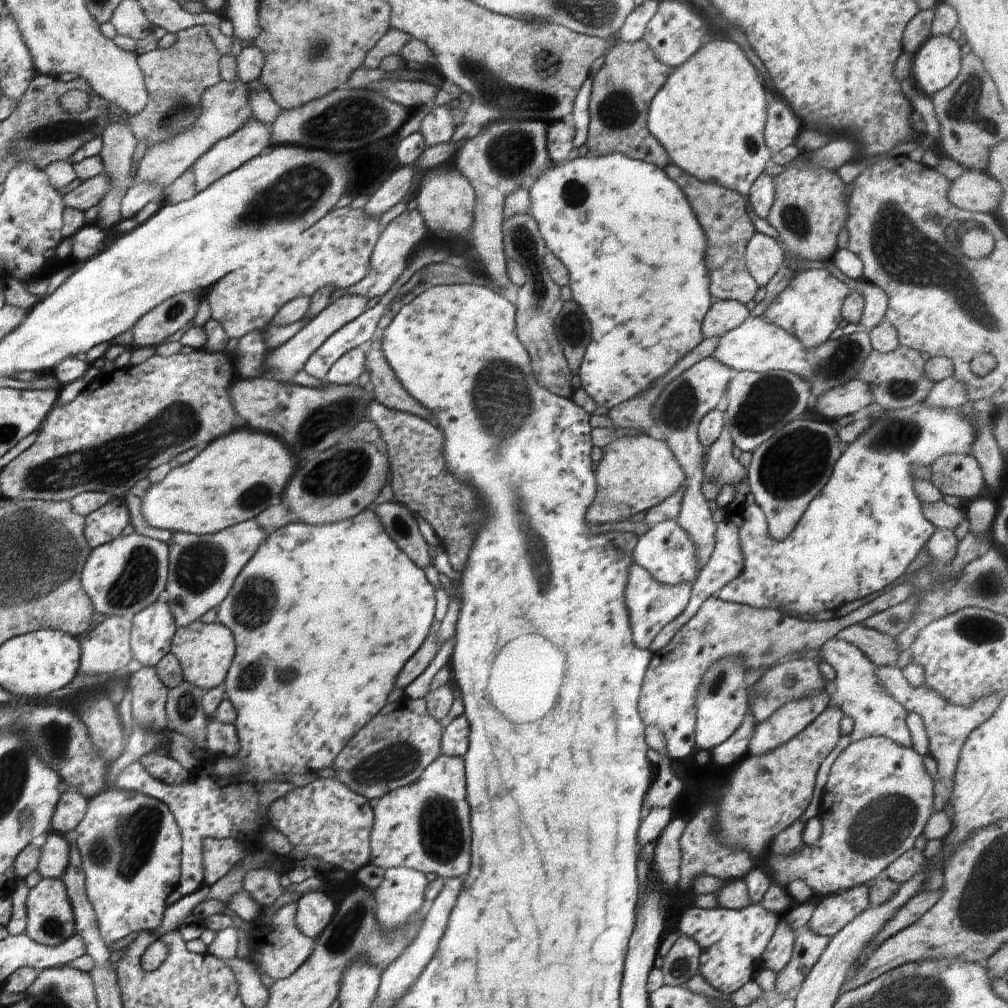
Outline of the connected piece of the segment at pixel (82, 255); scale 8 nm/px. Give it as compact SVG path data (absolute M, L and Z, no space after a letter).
M94 223L85 224L70 238L72 260L88 260L106 248L104 231Z

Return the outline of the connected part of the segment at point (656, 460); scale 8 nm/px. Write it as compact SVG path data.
M646 433L627 435L601 449L602 459L595 472L596 496L586 510L586 522L592 526L630 520L632 516L660 504L674 492L680 493L686 482L682 466L662 438Z

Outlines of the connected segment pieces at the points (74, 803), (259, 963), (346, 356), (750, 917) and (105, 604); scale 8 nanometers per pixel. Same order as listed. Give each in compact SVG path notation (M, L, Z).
M64 792L51 821L52 831L60 834L73 832L86 816L87 810L87 798L80 792Z
M296 901L279 908L270 922L265 922L261 917L252 920L251 924L254 925L252 930L254 939L250 939L249 948L252 953L259 956L258 959L256 956L252 958L258 976L264 973L274 980L285 979L294 974L310 958L314 950L315 939L302 934L296 926Z
M360 347L353 348L344 353L326 373L325 382L332 384L355 383L362 372L365 371L366 354Z
M760 903L746 908L732 909L701 909L690 907L682 916L678 924L678 933L694 938L701 950L699 970L712 988L723 994L731 994L753 980L754 974L764 966L762 953L770 942L780 917L766 910Z
M134 531L91 549L81 575L83 589L91 597L96 616L104 614L104 617L131 620L136 613L164 597L169 572L169 545Z

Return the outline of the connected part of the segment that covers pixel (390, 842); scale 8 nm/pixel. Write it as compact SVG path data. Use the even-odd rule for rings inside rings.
M438 755L420 775L420 778L409 784L408 786L403 786L402 788L397 788L388 792L379 798L378 804L374 806L373 809L374 822L371 830L371 853L370 863L384 868L384 870L396 867L396 868L408 868L418 870L424 874L432 872L432 874L437 874L438 877L444 878L460 878L468 874L470 870L470 840L472 840L472 830L470 830L470 806L467 801L466 794L466 779L465 779L465 764L463 757L452 757L448 755Z

